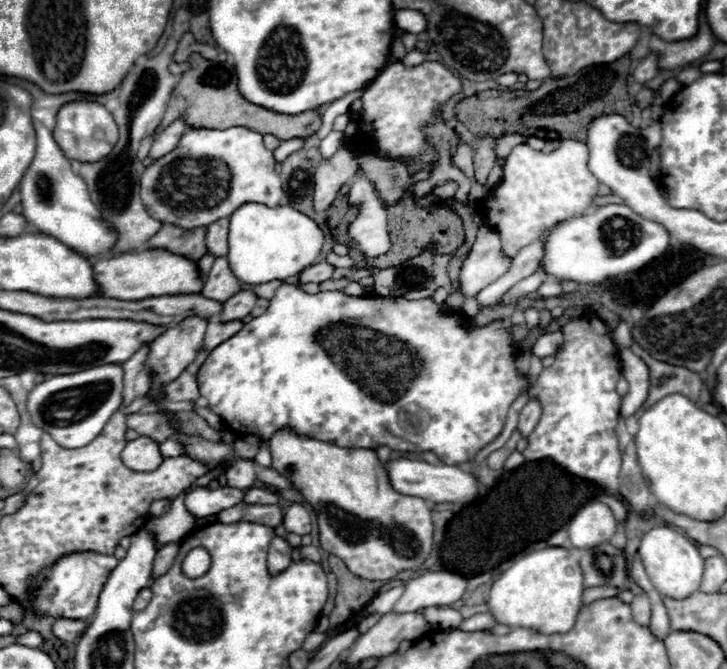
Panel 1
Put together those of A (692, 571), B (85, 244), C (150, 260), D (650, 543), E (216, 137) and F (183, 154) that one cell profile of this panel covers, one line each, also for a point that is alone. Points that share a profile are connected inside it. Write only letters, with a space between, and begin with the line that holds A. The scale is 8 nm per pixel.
A D
B
C
E F

